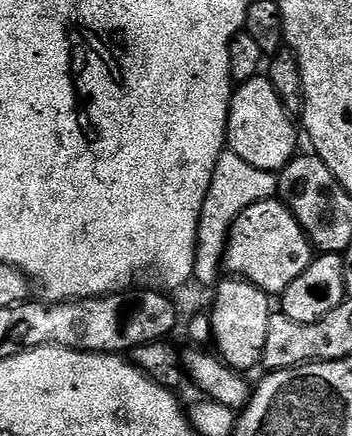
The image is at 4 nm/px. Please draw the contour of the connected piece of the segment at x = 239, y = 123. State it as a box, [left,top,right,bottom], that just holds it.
[227,76,300,172]

